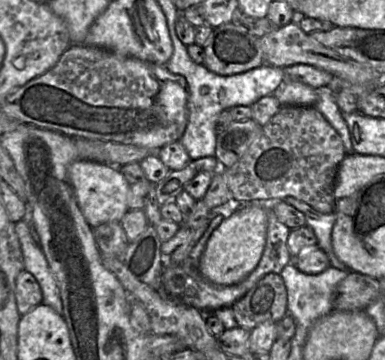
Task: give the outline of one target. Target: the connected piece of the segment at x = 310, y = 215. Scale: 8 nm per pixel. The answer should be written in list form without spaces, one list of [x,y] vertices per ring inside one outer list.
[[[291,196],[286,197],[284,201],[304,214],[306,225],[312,229],[317,238],[317,248],[321,249],[327,256],[335,255],[331,239],[335,213],[320,213],[307,203]]]

